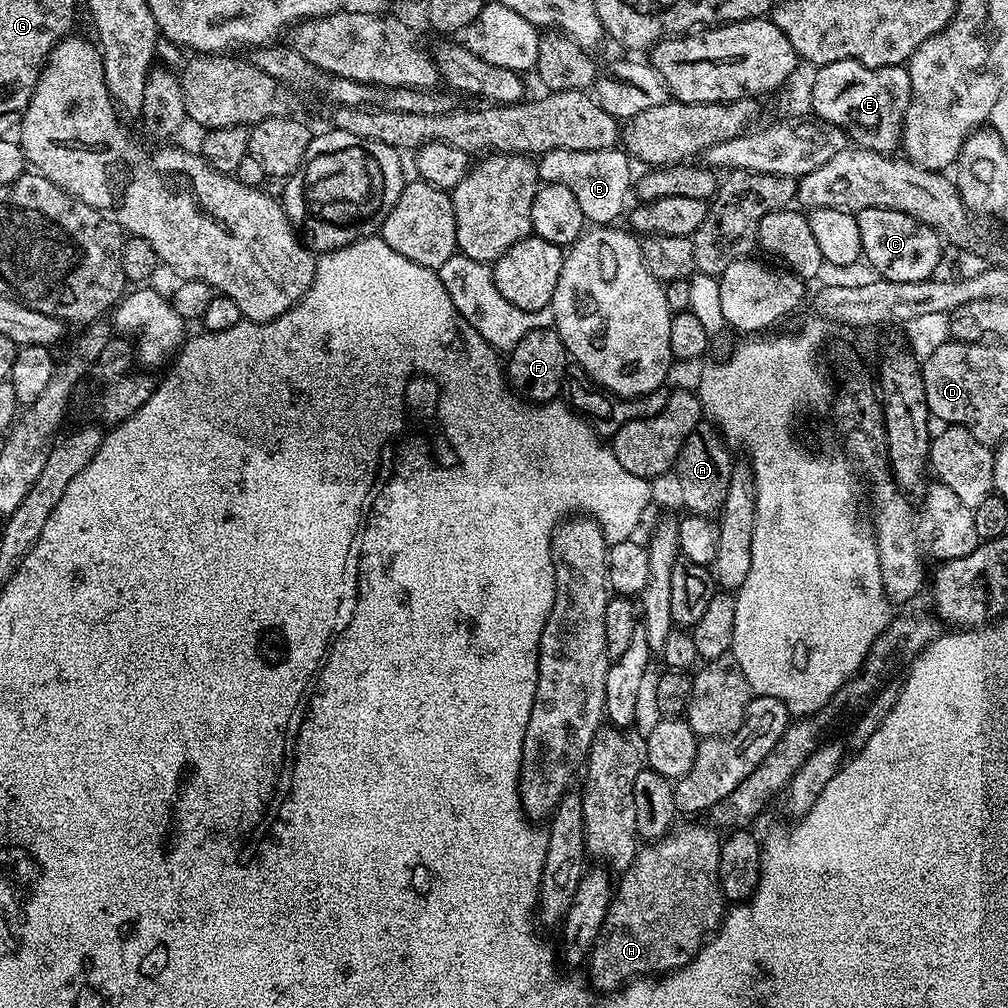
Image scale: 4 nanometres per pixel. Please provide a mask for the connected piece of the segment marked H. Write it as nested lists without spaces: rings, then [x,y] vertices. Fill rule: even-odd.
[[[680,822],[668,831],[666,835],[661,836],[659,840],[645,843],[643,847],[637,851],[634,862],[622,873],[618,883],[615,885],[612,893],[612,901],[608,907],[608,913],[600,927],[596,945],[592,947],[592,955],[590,957],[592,976],[590,975],[590,984],[595,991],[601,994],[615,992],[637,978],[652,978],[657,974],[678,972],[692,963],[692,959],[697,956],[698,950],[704,945],[705,940],[720,927],[726,911],[724,891],[720,889],[720,879],[718,878],[718,858],[720,857],[721,839],[721,833],[716,833],[708,824],[683,824],[683,822]]]

